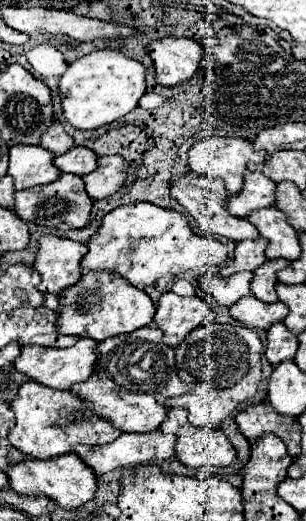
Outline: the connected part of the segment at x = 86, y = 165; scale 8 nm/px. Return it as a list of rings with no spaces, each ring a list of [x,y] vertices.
[[[73,146],[71,150],[67,150],[61,156],[53,158],[53,164],[61,170],[61,172],[69,172],[69,174],[77,174],[77,176],[85,176],[89,172],[93,172],[93,168],[97,166],[97,154],[89,148],[83,146]]]

